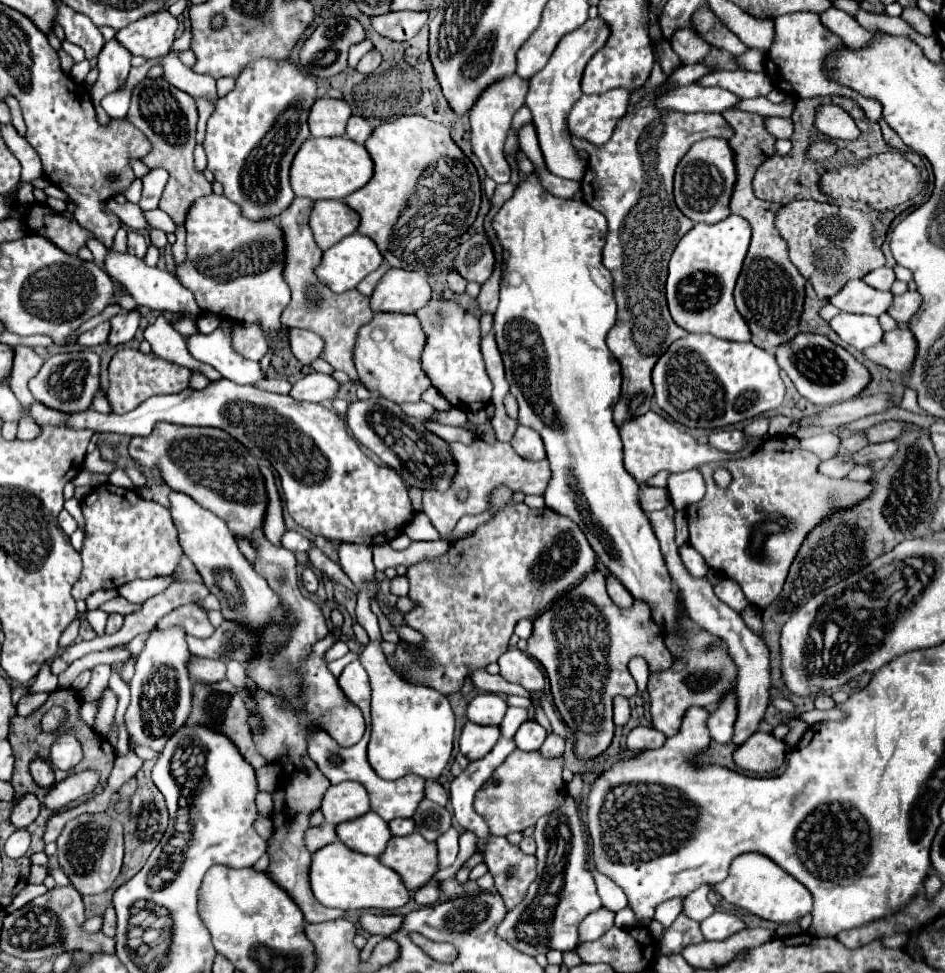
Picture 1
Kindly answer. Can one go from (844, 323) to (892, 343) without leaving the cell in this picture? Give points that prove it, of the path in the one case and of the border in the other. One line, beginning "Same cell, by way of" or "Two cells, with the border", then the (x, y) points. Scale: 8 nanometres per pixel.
Two cells, with the border (863, 350), (869, 349), (870, 347), (879, 344), (879, 342), (881, 342), (881, 340), (884, 338), (885, 332)

